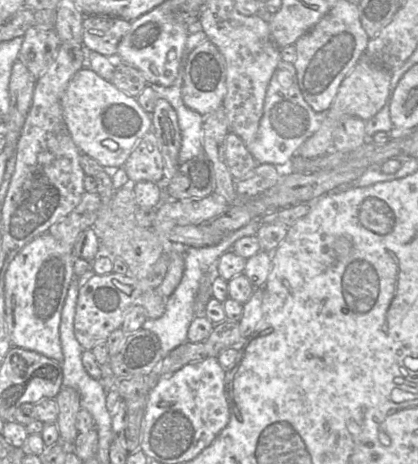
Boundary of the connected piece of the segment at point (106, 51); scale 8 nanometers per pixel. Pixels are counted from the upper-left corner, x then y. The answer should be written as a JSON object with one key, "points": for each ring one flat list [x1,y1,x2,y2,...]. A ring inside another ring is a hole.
{"points":[[85,16,82,24,83,46,87,51,117,58,117,47,130,26,130,21,116,16]]}

